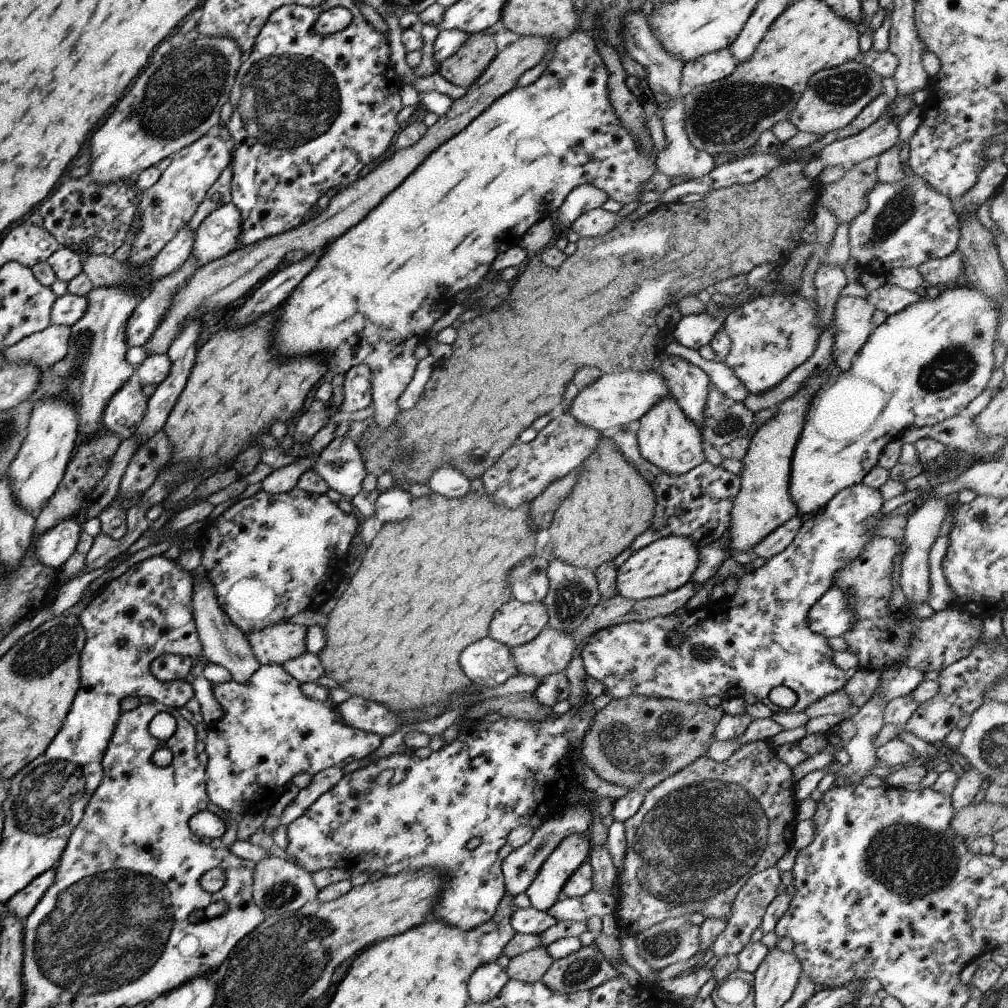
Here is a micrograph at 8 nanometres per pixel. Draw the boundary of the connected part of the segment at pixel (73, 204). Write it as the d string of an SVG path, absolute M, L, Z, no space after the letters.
M87 178L68 180L39 204L37 212L42 216L43 228L58 245L80 254L111 256L124 244L138 208L131 200L132 186L124 181L100 187Z

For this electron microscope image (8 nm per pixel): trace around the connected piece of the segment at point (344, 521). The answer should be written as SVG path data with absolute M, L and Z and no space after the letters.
M297 487L288 493L276 495L260 491L255 496L234 503L210 526L210 538L208 538L208 546L204 548L202 566L209 578L209 582L214 586L220 608L229 617L232 624L248 636L264 628L288 622L290 618L297 616L299 613L318 612L328 600L338 595L347 575L346 568L349 566L348 549L357 533L357 528L358 522L354 514L342 512L338 504L334 503L327 495L312 495L299 490Z

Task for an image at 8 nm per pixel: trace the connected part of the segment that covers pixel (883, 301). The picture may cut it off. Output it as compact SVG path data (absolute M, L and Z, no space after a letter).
M887 283L877 290L870 291L866 300L874 309L878 309L890 317L912 304L917 304L921 297L914 291Z

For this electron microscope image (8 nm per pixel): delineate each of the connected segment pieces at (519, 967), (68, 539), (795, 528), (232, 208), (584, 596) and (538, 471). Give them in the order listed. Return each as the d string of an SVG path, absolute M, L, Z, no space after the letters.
M539 946L510 960L505 969L509 979L524 983L536 983L550 969L555 959L548 954L546 947Z
M82 517L61 521L48 533L34 539L34 554L37 560L52 569L62 567L77 552L83 529Z
M800 514L790 518L785 524L768 534L761 542L756 543L752 551L758 557L773 558L776 554L783 552L794 541L803 522L804 517Z
M233 203L216 208L195 232L196 239L192 255L199 261L199 266L208 265L210 262L235 251L241 239L241 225L240 212Z
M551 558L546 572L549 579L549 592L543 604L548 612L548 627L560 632L576 631L593 612L594 606L601 602L598 582L594 572L586 568L575 568Z
M564 413L556 420L552 420L546 428L538 432L538 436L528 444L514 444L511 449L504 452L500 459L482 476L484 488L494 496L497 505L516 509L523 503L534 501L550 484L567 476L572 470L581 467L586 458L589 458L598 448L603 433L594 428L585 426L573 418L569 413Z

